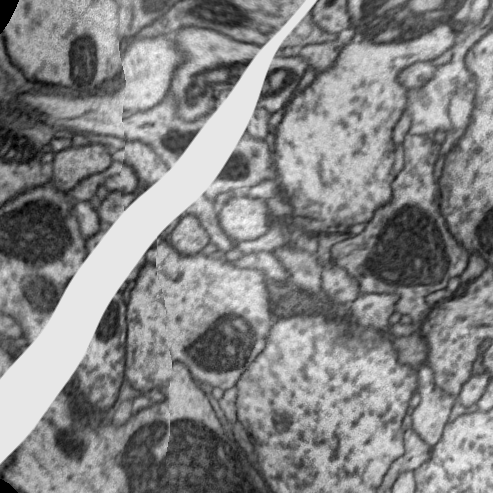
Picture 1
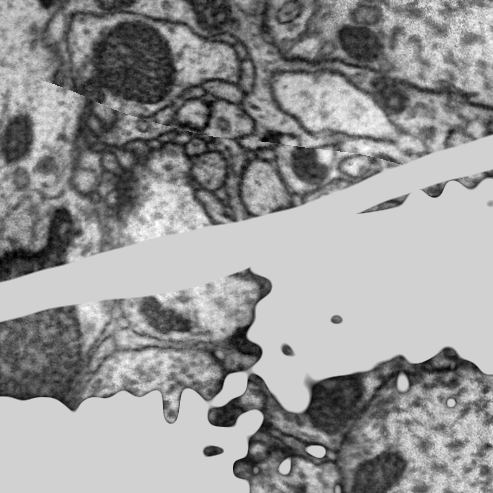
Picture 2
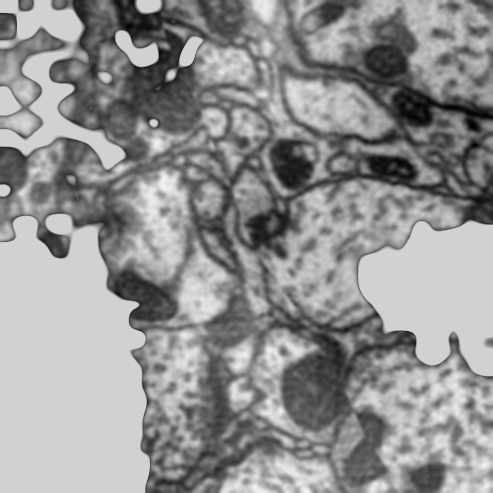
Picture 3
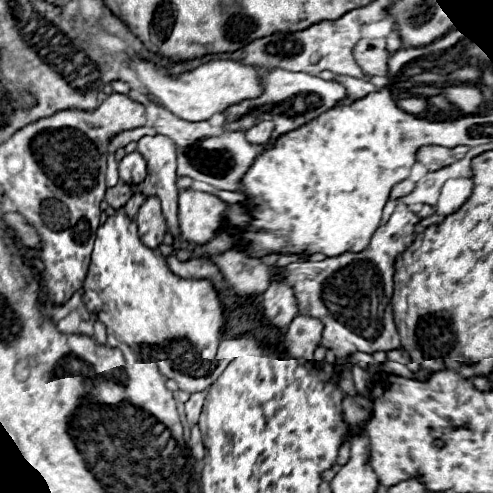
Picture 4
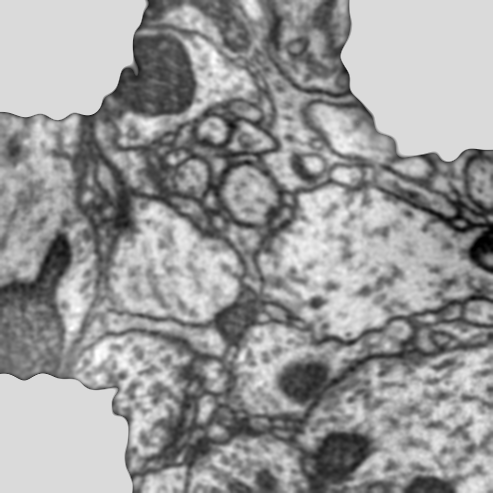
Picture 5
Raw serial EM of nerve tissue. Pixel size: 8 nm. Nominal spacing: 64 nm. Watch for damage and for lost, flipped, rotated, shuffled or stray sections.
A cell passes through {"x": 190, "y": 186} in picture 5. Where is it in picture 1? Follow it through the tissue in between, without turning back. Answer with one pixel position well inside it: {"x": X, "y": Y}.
{"x": 189, "y": 236}

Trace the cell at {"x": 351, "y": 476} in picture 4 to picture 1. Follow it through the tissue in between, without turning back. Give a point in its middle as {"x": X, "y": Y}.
{"x": 431, "y": 415}

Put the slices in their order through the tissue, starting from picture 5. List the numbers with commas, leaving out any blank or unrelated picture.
5, 2, 3, 4, 1

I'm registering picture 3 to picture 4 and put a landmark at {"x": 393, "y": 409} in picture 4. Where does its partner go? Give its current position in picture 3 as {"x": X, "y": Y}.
{"x": 261, "y": 468}

